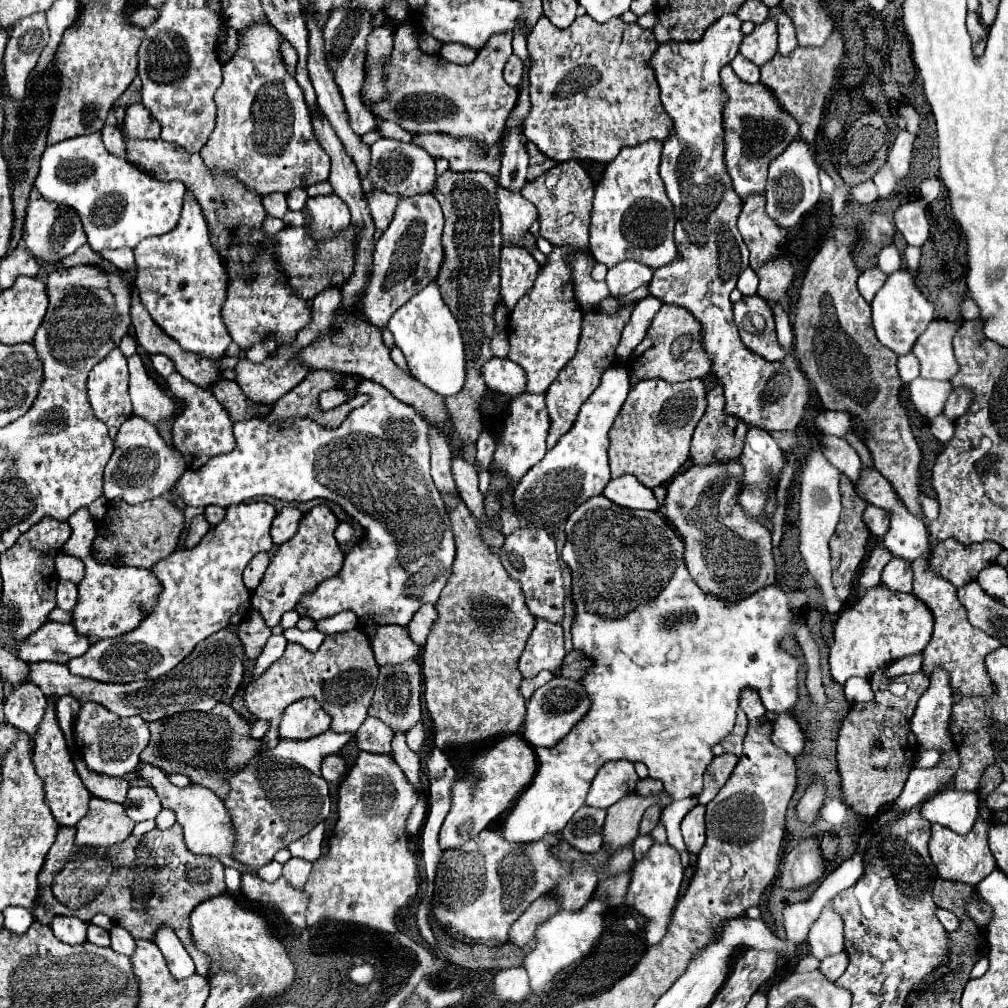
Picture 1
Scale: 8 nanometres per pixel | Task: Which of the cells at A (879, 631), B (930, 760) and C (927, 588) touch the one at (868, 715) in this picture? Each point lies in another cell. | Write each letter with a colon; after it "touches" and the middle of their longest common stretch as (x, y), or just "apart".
A: touches (876, 670)
B: touches (915, 757)
C: touches (924, 674)

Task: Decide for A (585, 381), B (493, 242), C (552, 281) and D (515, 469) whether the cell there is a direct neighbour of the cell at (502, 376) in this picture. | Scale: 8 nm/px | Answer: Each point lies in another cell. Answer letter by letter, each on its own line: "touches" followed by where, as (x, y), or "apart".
A: apart
B: touches (481, 373)
C: touches (523, 370)
D: touches (519, 394)

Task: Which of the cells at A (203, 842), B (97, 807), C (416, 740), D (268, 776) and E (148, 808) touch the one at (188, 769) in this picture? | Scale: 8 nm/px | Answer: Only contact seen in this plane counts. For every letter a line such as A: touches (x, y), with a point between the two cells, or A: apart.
A: touches (208, 788)
B: apart
C: apart
D: touches (238, 772)
E: apart

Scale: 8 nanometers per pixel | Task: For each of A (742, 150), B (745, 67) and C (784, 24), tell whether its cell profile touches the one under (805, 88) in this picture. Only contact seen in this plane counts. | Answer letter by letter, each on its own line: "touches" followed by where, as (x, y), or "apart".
A: touches (782, 106)
B: touches (760, 73)
C: touches (788, 53)

